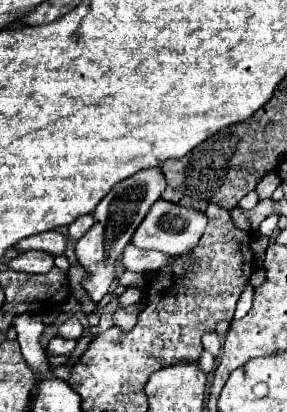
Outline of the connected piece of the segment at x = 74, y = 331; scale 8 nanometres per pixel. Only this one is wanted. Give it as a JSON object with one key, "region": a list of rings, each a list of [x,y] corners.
{"region":[[[70,316],[66,322],[60,324],[60,328],[58,328],[58,336],[78,340],[78,338],[82,336],[83,330],[84,327],[80,324],[80,320],[78,320],[76,316]]]}

